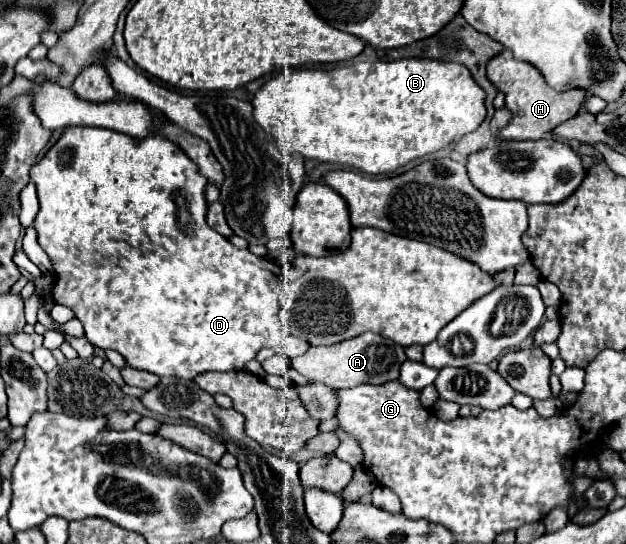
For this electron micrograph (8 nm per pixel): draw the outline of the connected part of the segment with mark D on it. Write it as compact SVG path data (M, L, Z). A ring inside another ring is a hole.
M68 127L64 135L52 145L52 149L44 155L44 159L30 169L30 179L38 187L40 211L36 215L34 227L38 231L38 241L46 255L54 265L54 287L52 297L56 303L70 307L76 317L84 323L86 339L100 349L118 351L128 367L150 371L158 377L182 377L194 379L198 373L206 371L242 371L248 361L256 357L256 353L264 347L274 347L278 339L278 293L282 285L282 269L278 263L268 261L264 257L252 255L248 249L236 249L230 241L226 241L220 233L206 225L208 203L204 199L206 181L200 177L196 165L166 137L148 137L144 141L136 141L136 137L128 137L124 133L116 133L112 129L100 127Z

